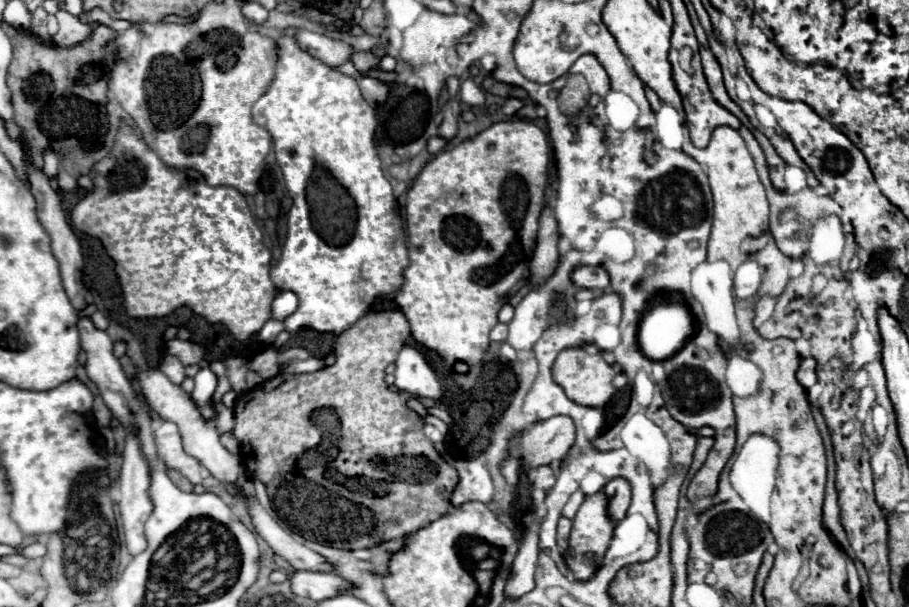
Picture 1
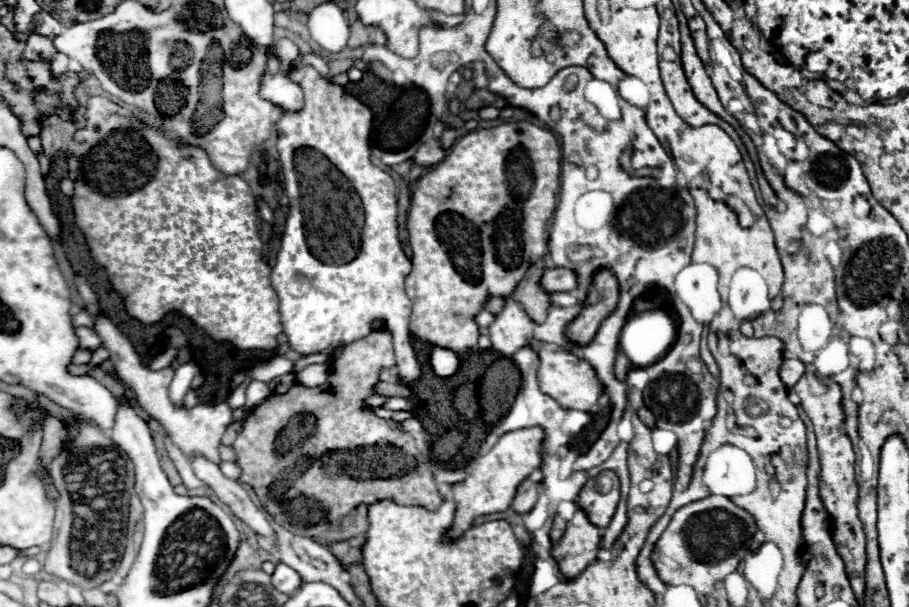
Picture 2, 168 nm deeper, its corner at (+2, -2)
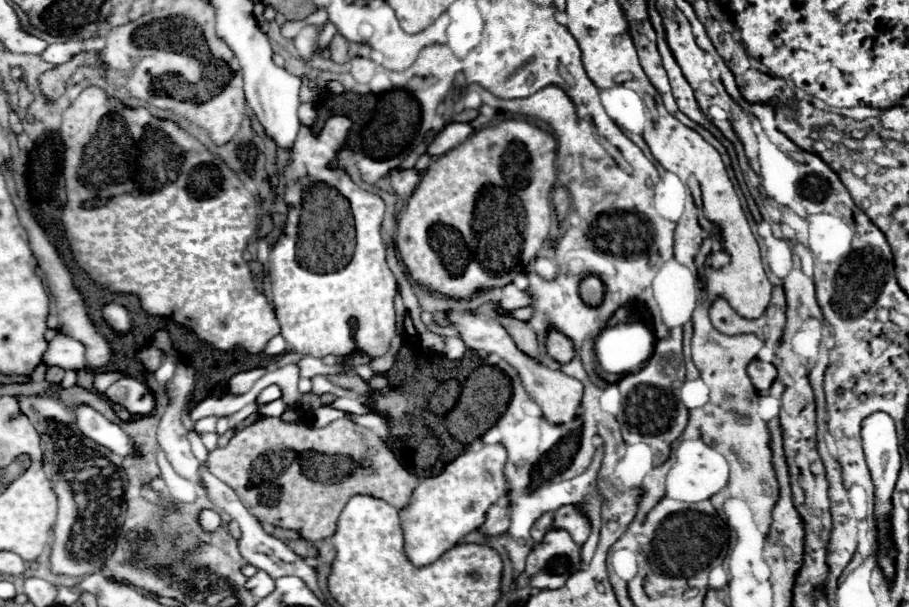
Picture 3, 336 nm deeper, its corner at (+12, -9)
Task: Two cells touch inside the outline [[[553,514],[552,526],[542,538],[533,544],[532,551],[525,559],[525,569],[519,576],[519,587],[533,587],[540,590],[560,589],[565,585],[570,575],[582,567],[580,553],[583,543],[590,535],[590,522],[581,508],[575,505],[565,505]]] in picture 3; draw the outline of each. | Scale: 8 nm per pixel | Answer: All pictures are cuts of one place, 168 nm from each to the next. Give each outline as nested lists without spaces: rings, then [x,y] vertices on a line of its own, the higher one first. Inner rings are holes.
[[[565,505],[552,514],[551,528],[568,532],[574,543],[579,546],[582,546],[588,540],[591,531],[590,522],[581,512],[581,508],[575,505]]]
[[[549,529],[542,541],[533,544],[532,551],[525,559],[525,569],[519,576],[519,587],[533,587],[540,590],[560,589],[565,585],[570,575],[582,567],[580,559],[581,547],[574,543],[568,532]]]

